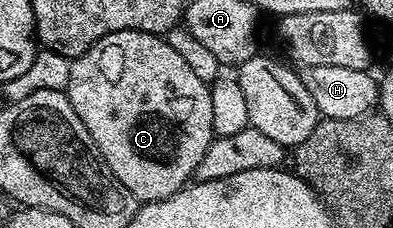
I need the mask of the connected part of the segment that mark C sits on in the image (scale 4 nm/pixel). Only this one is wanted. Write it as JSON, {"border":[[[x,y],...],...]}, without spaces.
{"border":[[[122,30],[97,40],[97,44],[93,44],[84,54],[80,54],[78,58],[72,61],[65,93],[69,104],[73,104],[73,112],[77,112],[81,124],[85,124],[89,136],[93,136],[93,144],[97,144],[103,157],[103,163],[111,169],[113,176],[117,176],[117,180],[121,180],[121,184],[125,184],[125,188],[129,188],[131,195],[140,204],[160,202],[188,185],[192,181],[197,164],[201,164],[201,158],[205,156],[211,139],[215,137],[210,85],[203,82],[201,76],[195,75],[189,69],[189,64],[185,64],[185,59],[178,52],[173,52],[173,48],[168,44],[166,37],[158,34],[150,34],[140,30]]]}

